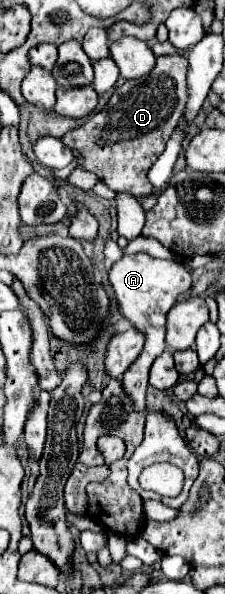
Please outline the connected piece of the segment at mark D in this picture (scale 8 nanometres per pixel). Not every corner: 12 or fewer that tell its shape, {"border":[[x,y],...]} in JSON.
{"border":[[159,57],[63,143],[115,193],[149,167],[187,103],[185,57]]}

